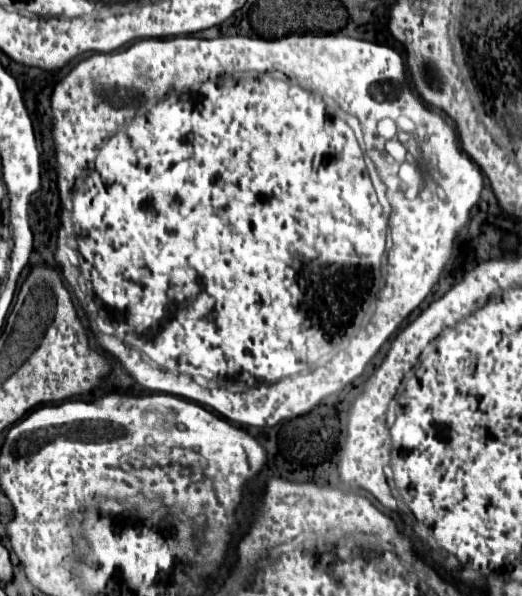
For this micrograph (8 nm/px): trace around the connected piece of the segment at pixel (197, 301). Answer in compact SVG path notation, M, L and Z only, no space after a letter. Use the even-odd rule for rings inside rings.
M234 35L234 36L220 36L220 37L217 37L217 39L197 39L197 37L167 37L167 39L143 39L143 41L137 41L137 43L133 43L133 45L131 45L131 47L127 47L127 49L123 49L123 51L115 51L115 53L95 53L95 55L91 55L91 57L87 57L87 59L83 59L83 61L79 61L79 63L77 63L77 65L75 65L75 67L73 67L73 69L71 69L71 73L69 73L69 75L67 75L67 77L65 77L65 79L63 79L63 81L61 81L61 83L57 83L57 87L55 87L55 91L53 91L53 97L51 97L51 109L53 109L53 141L55 141L55 157L57 157L57 185L59 185L59 187L61 187L61 195L63 195L63 197L69 197L69 199L71 199L71 197L73 197L73 223L75 223L75 229L77 229L77 232L76 232L76 231L75 231L75 230L74 230L74 227L73 227L73 233L75 233L75 237L71 237L71 239L75 239L75 261L73 261L73 263L75 263L75 269L73 269L73 271L71 271L71 259L69 259L69 257L57 257L57 259L59 259L59 263L61 263L61 265L63 265L63 273L65 273L65 279L67 279L67 281L69 281L69 283L71 283L71 285L73 285L73 287L74 287L74 288L73 288L73 287L72 287L72 286L70 286L70 288L72 288L72 291L74 291L74 290L75 290L75 289L76 289L76 290L77 290L77 296L78 296L78 299L79 299L79 301L80 301L80 303L81 303L81 304L82 304L82 305L83 305L83 307L88 307L88 306L87 306L87 305L84 305L84 297L83 297L83 298L82 298L82 295L81 295L81 292L80 292L80 295L79 295L79 288L80 288L80 289L81 289L81 290L80 290L80 291L82 291L82 279L83 279L83 280L84 280L84 281L85 281L85 287L86 287L86 288L85 288L85 289L93 289L93 297L97 297L97 299L101 299L101 303L103 303L103 305L105 305L105 307L107 307L107 309L111 309L111 311L113 311L113 317L115 317L115 319L110 319L110 320L109 320L109 322L105 322L105 323L106 323L106 324L105 324L105 325L95 325L95 323L94 323L94 322L93 322L93 333L92 333L92 334L93 334L93 336L94 336L94 339L95 339L95 345L96 345L96 336L95 336L95 333L96 333L96 332L98 332L98 333L97 333L97 345L99 345L99 349L103 349L103 351L105 351L105 353L109 353L109 355L113 355L113 357L115 357L115 359L119 359L119 361L121 361L121 365L123 365L123 367L125 367L125 371L127 371L127 373L129 373L129 375L131 375L131 377L133 377L133 379L135 379L135 381L137 381L137 383L139 383L139 385L143 385L143 387L145 387L145 389L151 389L151 391L161 391L161 393L171 393L171 395L177 395L177 397L183 397L183 399L189 399L189 401L195 401L195 403L199 403L199 405L207 405L207 407L213 407L213 409L214 409L214 410L215 410L215 411L217 411L217 413L221 413L221 415L223 415L223 417L227 417L227 419L229 419L229 421L237 421L237 423L241 423L241 425L253 425L253 427L273 427L273 425L277 425L277 423L281 423L281 421L285 421L285 419L293 419L293 417L299 417L299 415L305 415L305 413L309 413L309 411L311 411L311 409L315 409L315 407L317 407L317 405L319 405L319 403L325 403L325 400L327 400L327 397L329 397L329 395L335 395L335 394L339 394L339 393L340 393L340 392L341 392L341 390L342 390L342 389L343 389L343 388L344 388L344 387L345 387L345 386L346 386L346 385L348 385L348 384L351 384L351 383L352 383L352 382L353 382L353 381L354 381L354 380L355 380L355 379L357 379L357 378L358 378L358 377L359 377L359 375L361 375L361 373L364 373L364 370L365 370L365 367L366 367L366 366L367 366L367 363L369 363L369 362L370 362L370 361L371 361L371 360L372 360L372 359L373 359L373 357L374 357L374 356L375 356L375 354L376 354L376 353L377 353L377 352L378 352L378 351L379 351L379 349L380 349L380 347L381 347L381 346L382 346L382 345L383 345L383 344L384 344L384 343L385 343L385 342L386 342L386 341L387 341L387 340L388 340L388 339L389 339L389 337L391 337L391 335L393 335L393 333L395 333L395 331L397 331L397 329L399 329L399 325L401 325L401 323L403 323L403 321L405 321L405 319L407 319L407 317L409 317L409 313L411 313L411 311L413 311L413 309L415 309L415 307L417 307L417 305L419 305L419 303L421 303L421 301L423 301L423 299L425 299L425 297L427 297L427 295L429 295L429 291L431 291L431 287L433 287L433 285L435 285L435 283L437 283L437 281L439 281L439 279L440 279L440 276L441 276L441 275L442 275L442 273L443 273L443 272L444 272L444 271L445 271L445 263L448 263L448 262L449 262L449 260L450 260L450 258L451 258L451 256L452 256L452 254L453 254L453 252L454 252L454 250L455 250L455 247L456 247L456 242L457 242L457 239L458 239L458 237L459 237L459 229L461 229L461 227L463 227L463 225L467 225L467 221L469 221L469 211L471 211L471 207L473 207L473 205L475 205L475 203L477 203L477 201L479 201L479 195L481 195L481 189L483 189L483 179L481 179L481 173L479 173L479 169L477 169L477 165L475 165L475 163L473 163L473 161L471 161L471 159L469 159L469 157L467 157L467 155L465 155L465 153L463 153L463 151L461 151L461 149L459 149L459 143L457 143L457 133L455 133L455 127L453 127L453 125L451 125L451 123L449 123L449 121L447 121L447 119L445 119L445 117L443 117L443 115L441 115L441 113L435 113L435 111L429 111L429 109L427 109L427 105L425 105L425 103L423 103L423 101L421 101L421 99L419 99L419 97L417 97L417 95L415 95L415 93L413 93L413 91L411 91L411 85L409 85L409 81L407 81L407 77L405 77L405 63L403 63L403 59L401 59L401 55L399 55L399 53L397 53L397 51L395 51L395 49L391 49L391 47L388 47L388 46L385 46L385 45L377 45L377 43L369 43L369 41L361 41L361 39L353 39L353 37L345 37L345 35L289 35L289 37L283 37L283 39L275 39L275 41L265 41L265 39L263 39L263 38L260 38L260 37L251 37L251 36L244 36L244 35ZM271 73L285 73L285 75L287 75L287 77L289 77L289 79L291 79L291 81L289 81L289 79L275 79L275 77L271 77ZM199 81L205 81L205 83L203 83L203 85L201 85L201 87L197 87L197 89L195 89L195 91L171 91L171 89L175 89L175 85L179 85L179 89L191 89L191 85L199 85ZM117 337L119 337L119 339L123 339L123 341L125 341L125 343L127 343L127 345L129 345L129 347L137 347L137 349L139 349L139 351L141 351L141 353L143 353L143 355L145 355L145 357L149 357L149 359L151 359L151 361L153 361L153 363L155 363L155 365L157 365L157 367L161 367L161 369L157 369L157 367L151 367L151 365L149 365L149 363L147 363L147 361L145 361L145 359L143 359L143 355L141 355L141 353L139 353L139 351L135 351L135 349L127 349L127 347L125 347L125 345L123 345L123 343L119 343L119 339L117 339ZM229 382L231 382L231 383L233 383L233 385L235 385L235 387L236 387L236 389L235 389L235 388L234 388L234 389L229 389Z

